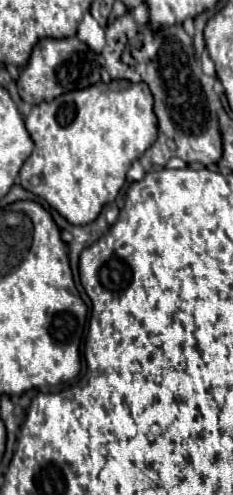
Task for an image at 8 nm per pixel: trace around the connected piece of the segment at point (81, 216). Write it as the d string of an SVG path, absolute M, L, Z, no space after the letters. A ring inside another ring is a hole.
M131 81L95 83L55 101L39 103L25 117L25 127L35 149L19 171L21 187L45 199L73 225L87 225L97 219L103 205L117 197L131 163L157 137L151 91L147 85Z

